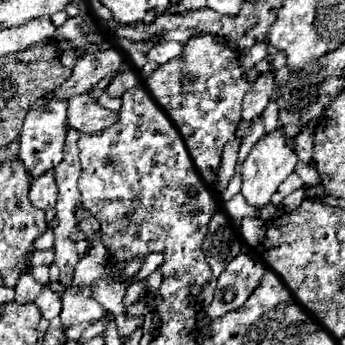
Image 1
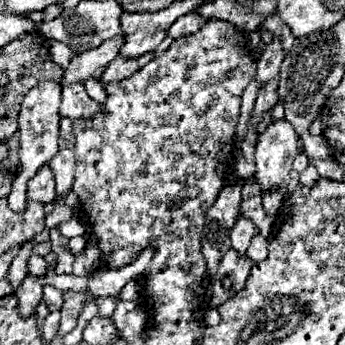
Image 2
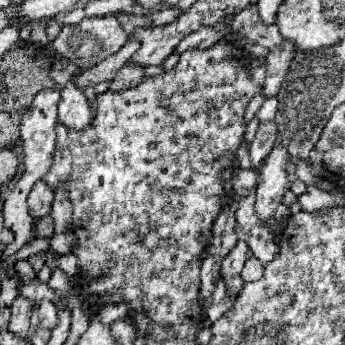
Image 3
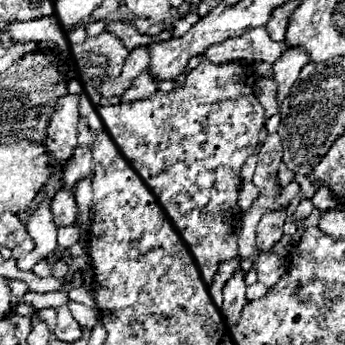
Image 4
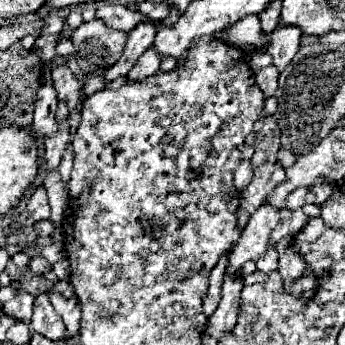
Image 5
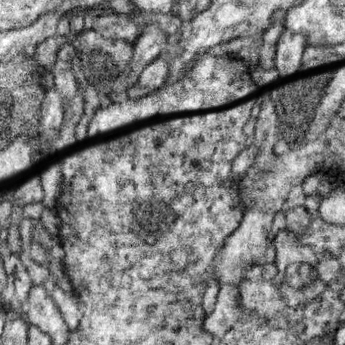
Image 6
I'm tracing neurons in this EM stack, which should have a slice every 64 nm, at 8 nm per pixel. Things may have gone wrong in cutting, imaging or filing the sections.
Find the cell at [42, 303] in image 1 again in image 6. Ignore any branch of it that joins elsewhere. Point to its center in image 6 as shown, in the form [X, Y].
[38, 307]

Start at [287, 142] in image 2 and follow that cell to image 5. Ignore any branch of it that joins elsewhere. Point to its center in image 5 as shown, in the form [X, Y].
[256, 238]

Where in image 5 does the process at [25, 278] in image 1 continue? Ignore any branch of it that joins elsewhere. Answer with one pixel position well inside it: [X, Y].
[19, 336]

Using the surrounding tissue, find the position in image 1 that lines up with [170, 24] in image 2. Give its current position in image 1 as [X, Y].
[158, 49]

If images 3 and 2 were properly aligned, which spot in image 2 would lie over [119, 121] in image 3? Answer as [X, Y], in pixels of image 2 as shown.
[120, 106]

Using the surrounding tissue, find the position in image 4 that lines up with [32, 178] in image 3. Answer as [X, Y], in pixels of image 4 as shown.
[54, 186]

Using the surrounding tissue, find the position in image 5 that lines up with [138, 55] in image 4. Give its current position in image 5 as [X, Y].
[135, 38]

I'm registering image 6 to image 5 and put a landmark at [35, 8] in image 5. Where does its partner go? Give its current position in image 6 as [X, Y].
[36, 11]

